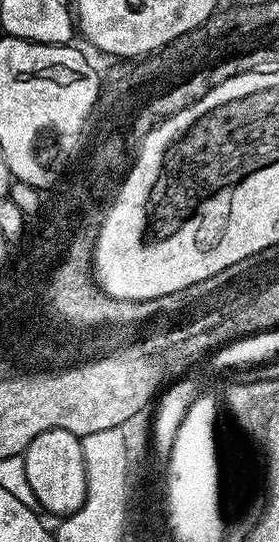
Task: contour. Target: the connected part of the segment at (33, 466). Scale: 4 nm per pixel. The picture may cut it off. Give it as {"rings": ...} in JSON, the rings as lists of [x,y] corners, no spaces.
{"rings":[[[54,428],[34,436],[22,455],[22,461],[24,478],[36,497],[35,505],[41,511],[49,510],[57,516],[65,516],[72,514],[83,504],[86,496],[86,467],[83,464],[83,444],[74,432]]]}

